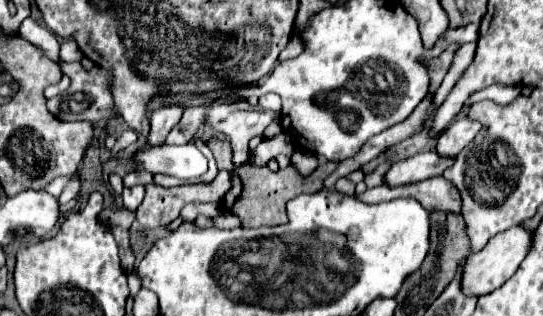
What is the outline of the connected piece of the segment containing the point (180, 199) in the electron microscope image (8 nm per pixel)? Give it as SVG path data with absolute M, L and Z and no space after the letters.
M226 170L218 172L210 184L188 184L178 188L164 188L158 184L146 186L146 196L136 210L136 220L144 228L168 226L180 216L180 210L188 202L218 202L232 188L230 174Z

